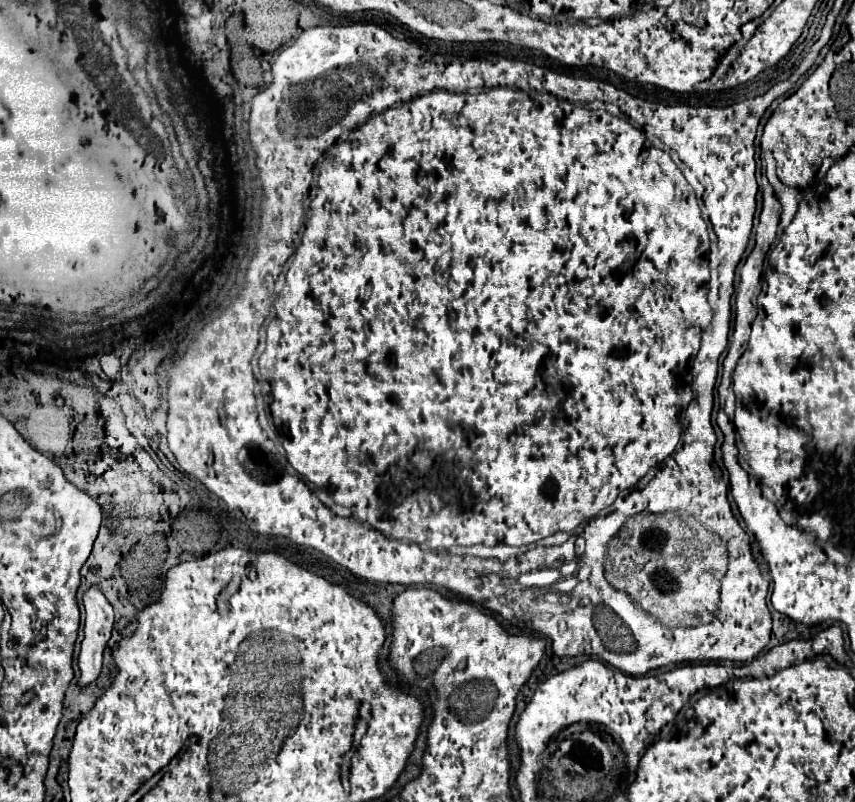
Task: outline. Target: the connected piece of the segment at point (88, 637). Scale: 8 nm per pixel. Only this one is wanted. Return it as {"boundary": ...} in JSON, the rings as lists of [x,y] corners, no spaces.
{"boundary":[[[90,587],[86,591],[84,609],[86,609],[86,619],[84,619],[84,641],[78,655],[78,667],[80,667],[78,687],[86,687],[100,675],[102,653],[114,625],[112,605],[98,587]]]}

